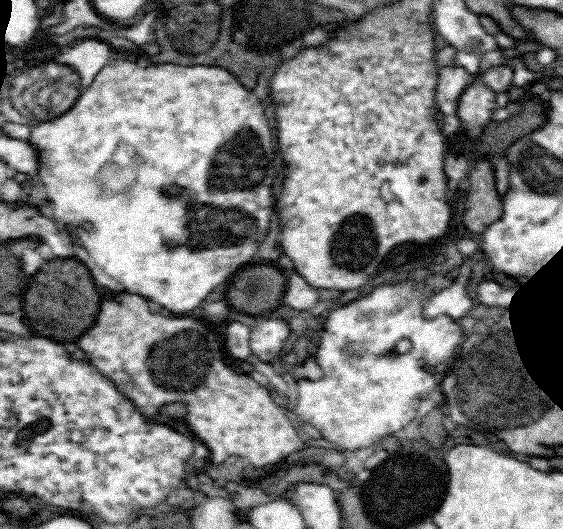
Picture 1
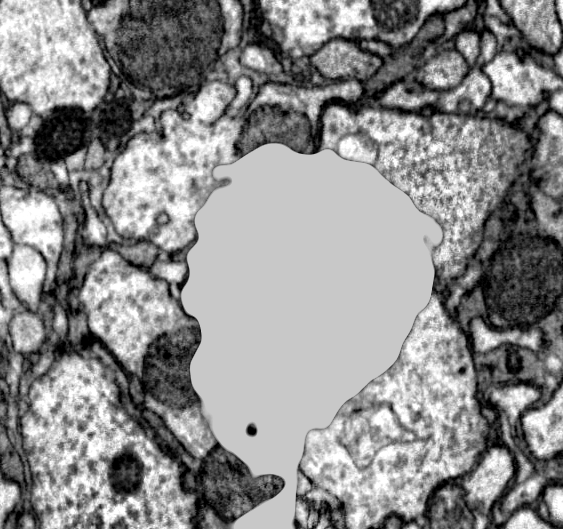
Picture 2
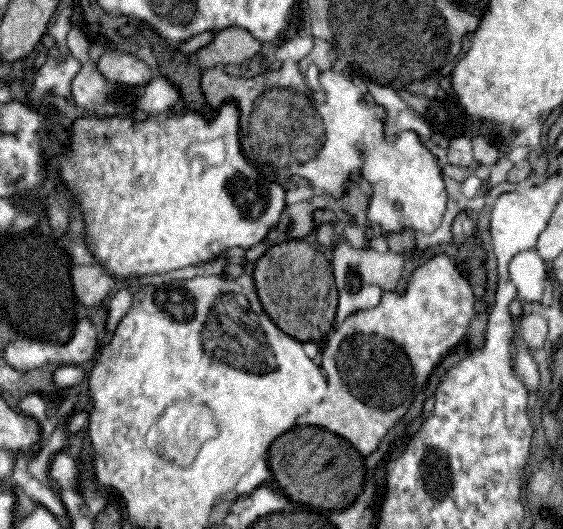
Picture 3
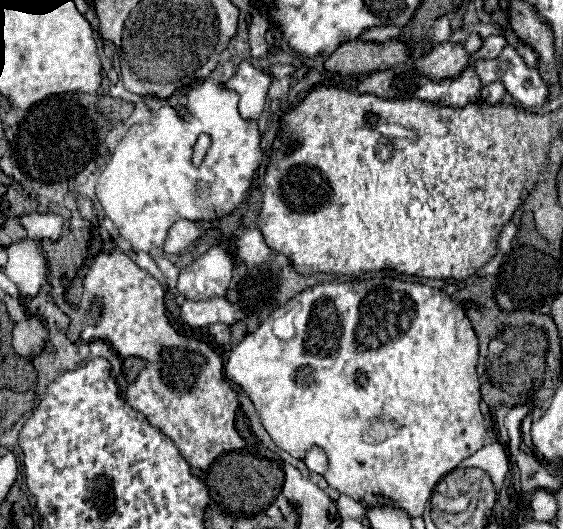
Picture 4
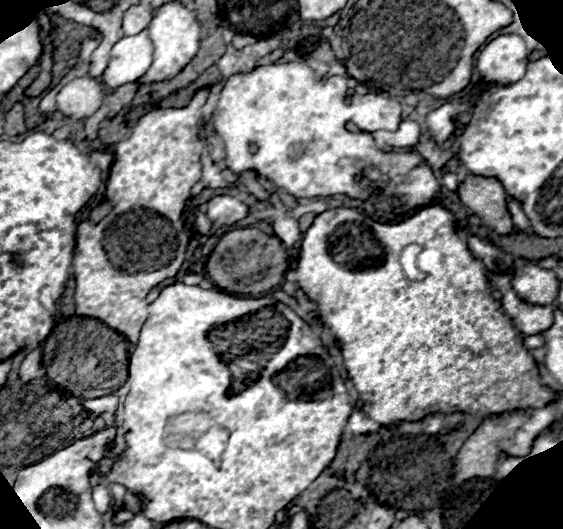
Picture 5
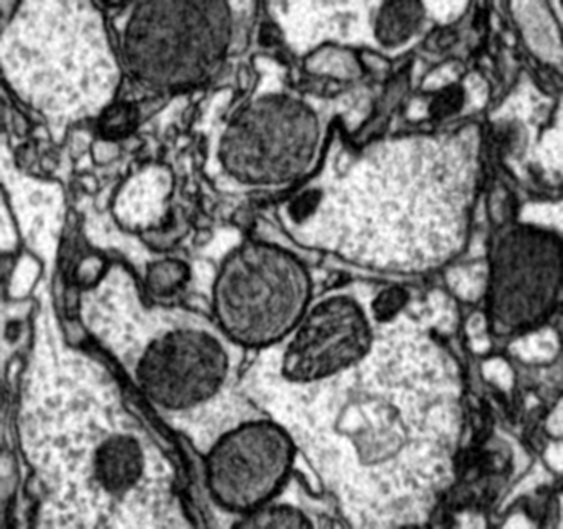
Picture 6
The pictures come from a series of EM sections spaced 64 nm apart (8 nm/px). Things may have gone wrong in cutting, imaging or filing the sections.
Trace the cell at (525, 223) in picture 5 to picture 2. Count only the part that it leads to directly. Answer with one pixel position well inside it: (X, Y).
(377, 47)

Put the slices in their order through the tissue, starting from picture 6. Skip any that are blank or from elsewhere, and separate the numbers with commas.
6, 3, 2, 5, 1, 4

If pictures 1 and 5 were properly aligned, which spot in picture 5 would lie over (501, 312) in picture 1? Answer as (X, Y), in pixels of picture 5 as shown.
(441, 100)

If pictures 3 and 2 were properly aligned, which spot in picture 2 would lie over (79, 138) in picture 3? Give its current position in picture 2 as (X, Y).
(483, 142)

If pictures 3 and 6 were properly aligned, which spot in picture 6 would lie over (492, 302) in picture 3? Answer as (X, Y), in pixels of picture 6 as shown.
(58, 302)

